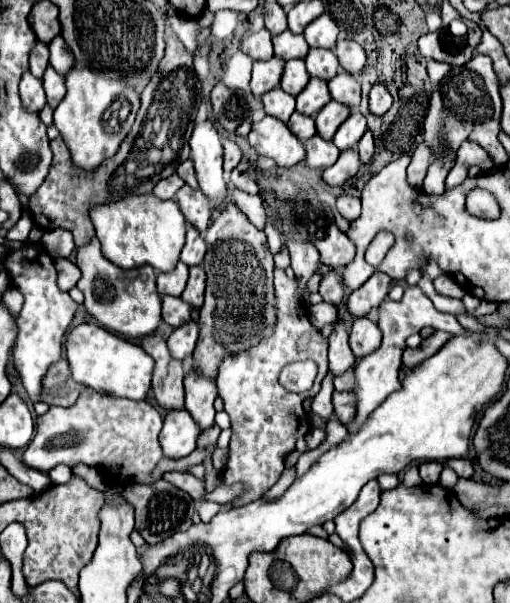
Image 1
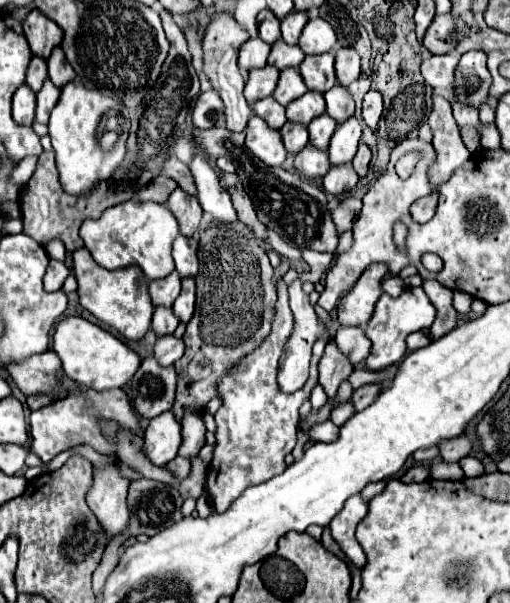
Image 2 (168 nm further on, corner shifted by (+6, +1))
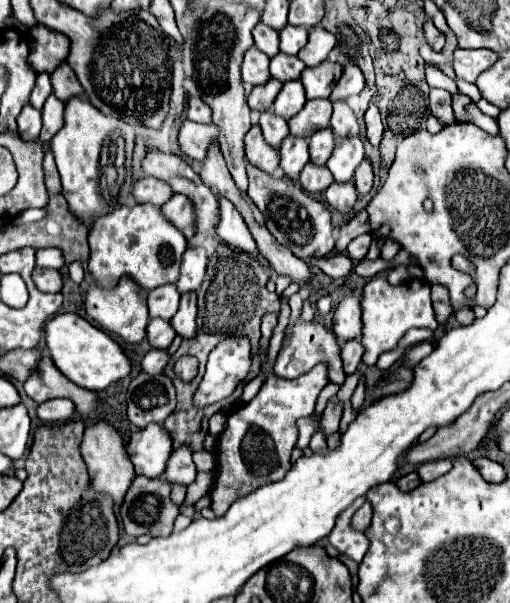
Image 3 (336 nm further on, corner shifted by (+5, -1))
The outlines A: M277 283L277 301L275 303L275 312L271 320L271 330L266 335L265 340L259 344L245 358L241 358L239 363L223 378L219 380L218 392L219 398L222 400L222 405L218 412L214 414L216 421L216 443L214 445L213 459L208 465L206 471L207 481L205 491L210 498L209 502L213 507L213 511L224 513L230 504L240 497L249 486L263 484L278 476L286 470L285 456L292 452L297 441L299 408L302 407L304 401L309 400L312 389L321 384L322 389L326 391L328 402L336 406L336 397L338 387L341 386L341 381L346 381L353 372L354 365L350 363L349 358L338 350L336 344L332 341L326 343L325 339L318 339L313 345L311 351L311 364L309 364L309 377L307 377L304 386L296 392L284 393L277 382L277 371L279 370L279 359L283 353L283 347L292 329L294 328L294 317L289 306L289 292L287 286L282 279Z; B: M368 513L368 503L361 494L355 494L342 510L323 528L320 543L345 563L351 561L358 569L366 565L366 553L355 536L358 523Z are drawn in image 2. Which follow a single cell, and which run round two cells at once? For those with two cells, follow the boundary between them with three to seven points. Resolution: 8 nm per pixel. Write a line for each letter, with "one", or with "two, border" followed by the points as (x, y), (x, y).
A: two, border (327, 343), (318, 363), (319, 382)
B: two, border (329, 525), (331, 537), (350, 560)

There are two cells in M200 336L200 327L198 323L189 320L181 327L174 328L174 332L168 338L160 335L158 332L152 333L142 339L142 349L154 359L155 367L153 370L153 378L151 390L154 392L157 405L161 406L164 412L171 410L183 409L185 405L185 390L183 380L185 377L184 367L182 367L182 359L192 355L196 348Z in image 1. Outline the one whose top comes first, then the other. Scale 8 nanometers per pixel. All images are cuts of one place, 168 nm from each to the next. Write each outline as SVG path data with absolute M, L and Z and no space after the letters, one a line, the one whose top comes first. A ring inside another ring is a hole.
M193 320L182 324L181 327L174 328L174 332L167 338L168 350L170 350L172 358L182 360L184 357L192 355L199 336L200 327Z
M158 332L141 339L142 349L155 362L151 390L154 392L157 405L161 406L164 412L183 409L185 373L182 360L172 358L172 354L168 350L167 338Z

